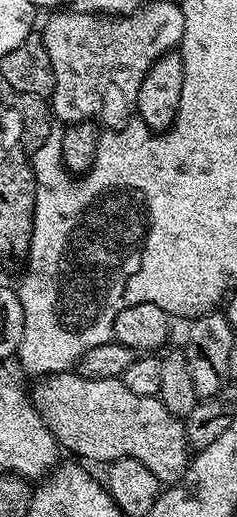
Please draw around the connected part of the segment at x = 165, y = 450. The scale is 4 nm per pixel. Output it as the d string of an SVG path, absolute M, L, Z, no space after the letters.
M74 370L51 372L35 384L38 385L32 391L34 409L40 418L44 418L59 445L74 455L71 457L82 462L109 462L127 456L136 462L144 462L162 486L177 484L186 475L192 459L186 425L183 417L172 414L157 396L132 394L121 379L84 378Z

